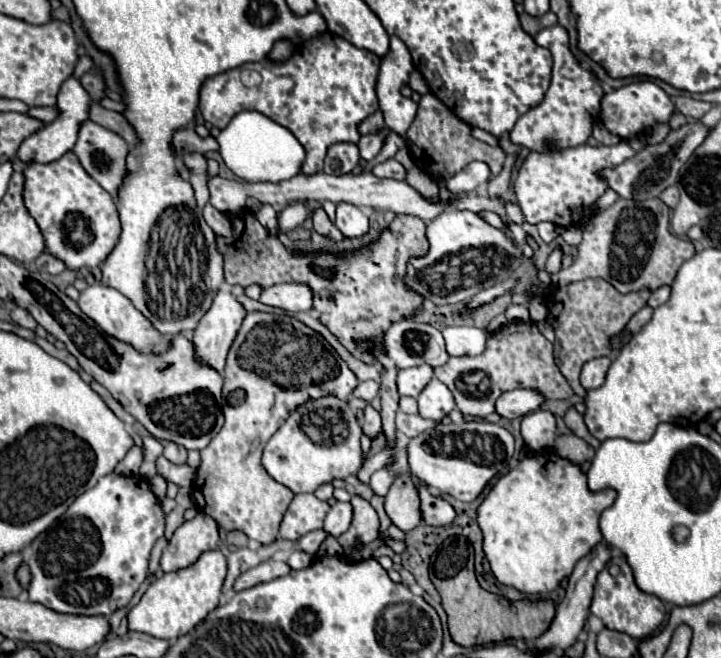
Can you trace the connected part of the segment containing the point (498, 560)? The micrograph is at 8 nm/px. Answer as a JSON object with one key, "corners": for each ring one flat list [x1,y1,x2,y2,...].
{"corners":[[553,450,525,458,523,462,519,462,517,468,497,480,497,484,491,488,491,492,477,510,477,522,483,530,483,550,495,578,501,584,515,586,525,594,543,594,555,590,559,582,573,572,575,564,601,542,599,518,601,512,613,502,613,490,589,492,587,478,581,474,581,468,571,464,569,460,559,458]]}

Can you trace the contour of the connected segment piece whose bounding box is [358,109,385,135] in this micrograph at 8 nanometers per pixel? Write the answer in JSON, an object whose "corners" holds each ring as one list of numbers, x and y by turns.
{"corners":[[378,109,373,115,366,118,358,126,358,130,361,135,375,133,381,130,385,126,384,117,382,111]]}

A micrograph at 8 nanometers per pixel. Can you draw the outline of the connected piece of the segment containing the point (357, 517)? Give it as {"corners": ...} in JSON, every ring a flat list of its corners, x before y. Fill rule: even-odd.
{"corners":[[353,496,351,504,353,504,353,522,349,530,337,538,337,542,343,548,353,546,357,540,369,544,379,538,379,518,377,518,375,508,359,496]]}

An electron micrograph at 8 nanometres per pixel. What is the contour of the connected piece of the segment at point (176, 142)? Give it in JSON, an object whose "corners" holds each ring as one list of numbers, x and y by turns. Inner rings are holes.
{"corners":[[194,129,178,130,173,135,173,145,176,155,184,156,187,152,205,154,209,151,218,151,219,145,215,138,209,136,201,138]]}

